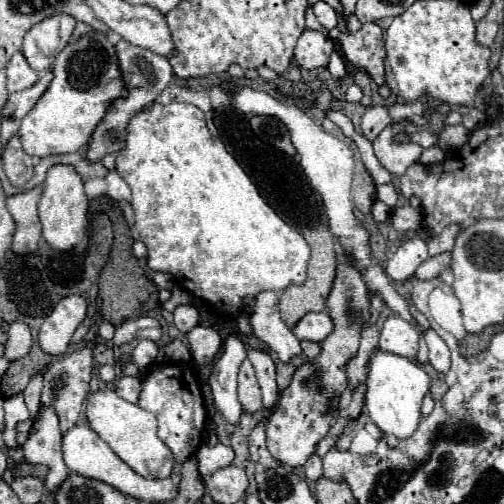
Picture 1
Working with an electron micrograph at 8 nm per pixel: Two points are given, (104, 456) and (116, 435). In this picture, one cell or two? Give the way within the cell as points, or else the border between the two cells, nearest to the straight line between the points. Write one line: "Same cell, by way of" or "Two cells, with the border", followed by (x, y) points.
Two cells, with the border (88, 424), (111, 447), (111, 450), (127, 466), (130, 466), (137, 472), (139, 476), (148, 479), (173, 477)

